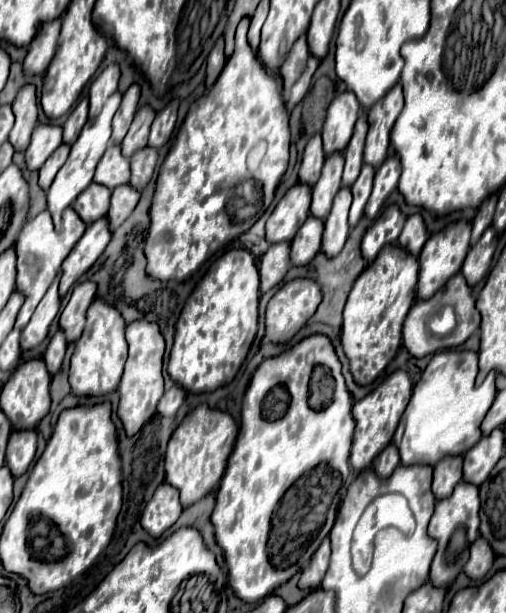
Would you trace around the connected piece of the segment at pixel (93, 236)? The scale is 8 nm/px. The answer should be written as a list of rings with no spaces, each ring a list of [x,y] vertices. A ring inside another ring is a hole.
[[[101,217],[101,221],[93,221],[93,225],[87,225],[87,231],[63,261],[63,277],[59,283],[61,297],[65,297],[69,287],[97,261],[97,257],[105,251],[109,239],[111,231],[107,217]]]

